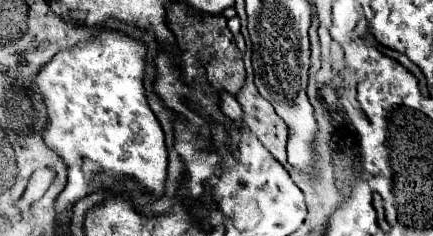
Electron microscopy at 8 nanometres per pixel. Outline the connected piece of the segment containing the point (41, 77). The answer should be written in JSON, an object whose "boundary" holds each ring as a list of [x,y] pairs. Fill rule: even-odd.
{"boundary":[[[100,30],[94,38],[90,38],[90,40],[86,40],[86,42],[82,42],[82,44],[76,44],[74,48],[68,48],[68,50],[62,50],[62,52],[58,52],[40,72],[38,72],[38,76],[36,76],[36,80],[32,82],[32,88],[34,90],[38,90],[40,94],[42,94],[42,98],[44,98],[44,102],[46,102],[46,108],[48,108],[48,118],[50,118],[50,124],[48,124],[48,128],[44,130],[44,142],[52,148],[52,150],[56,150],[60,156],[62,156],[62,160],[68,164],[68,184],[66,184],[66,188],[62,190],[62,194],[58,196],[58,200],[56,200],[56,208],[58,208],[58,214],[60,214],[60,218],[68,212],[68,214],[72,214],[72,206],[80,200],[80,198],[84,198],[84,196],[88,196],[88,194],[92,194],[92,192],[96,192],[96,190],[100,190],[102,186],[114,186],[116,182],[120,182],[120,180],[124,180],[126,176],[130,176],[130,180],[134,180],[144,192],[148,192],[152,198],[160,198],[162,194],[164,194],[164,182],[166,182],[166,166],[168,166],[168,154],[166,154],[166,144],[164,144],[164,132],[162,132],[162,128],[160,128],[160,122],[156,120],[156,116],[154,116],[154,112],[150,110],[150,106],[148,106],[148,100],[146,100],[146,94],[144,94],[144,60],[146,60],[146,52],[148,52],[148,46],[142,42],[142,40],[138,40],[138,38],[132,38],[132,36],[128,36],[128,34],[124,34],[124,32],[120,32],[120,30]],[[84,158],[90,158],[90,160],[94,160],[94,162],[98,162],[102,168],[108,168],[108,170],[104,170],[104,174],[102,174],[102,178],[96,178],[96,180],[92,180],[92,182],[86,182],[84,180],[84,172],[82,172],[82,164],[84,164]]]}

